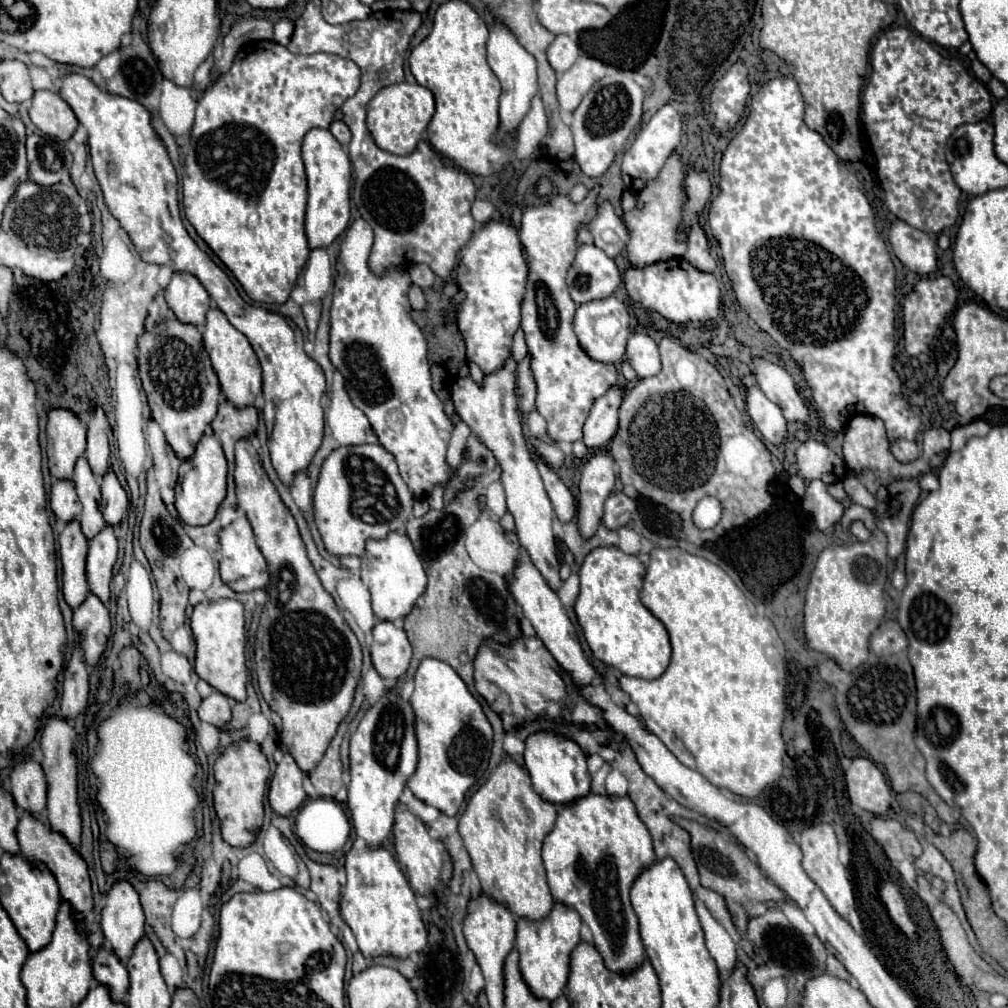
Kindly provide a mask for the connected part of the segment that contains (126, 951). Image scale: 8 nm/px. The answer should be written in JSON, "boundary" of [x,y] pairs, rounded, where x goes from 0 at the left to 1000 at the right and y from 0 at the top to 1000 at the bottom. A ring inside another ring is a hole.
{"boundary":[[[114,874],[106,886],[106,896],[100,904],[100,920],[116,949],[120,953],[128,951],[134,936],[142,930],[144,920],[138,886],[128,874]]]}

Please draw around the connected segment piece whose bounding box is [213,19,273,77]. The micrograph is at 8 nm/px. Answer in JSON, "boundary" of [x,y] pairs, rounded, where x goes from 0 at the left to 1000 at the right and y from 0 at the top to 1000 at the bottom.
{"boundary":[[[239,19],[221,39],[221,57],[213,63],[215,72],[211,72],[211,76],[223,72],[231,64],[231,59],[241,43],[263,41],[269,37],[271,37],[271,23],[267,19]]]}

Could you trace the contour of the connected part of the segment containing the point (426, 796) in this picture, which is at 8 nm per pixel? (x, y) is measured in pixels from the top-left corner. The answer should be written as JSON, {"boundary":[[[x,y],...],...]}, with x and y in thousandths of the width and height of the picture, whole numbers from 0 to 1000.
{"boundary":[[[420,654],[412,668],[412,686],[408,689],[412,707],[412,731],[416,755],[412,767],[406,771],[404,781],[414,793],[430,799],[438,807],[449,811],[461,793],[463,783],[481,767],[489,723],[473,697],[463,686],[455,670],[436,654]]]}

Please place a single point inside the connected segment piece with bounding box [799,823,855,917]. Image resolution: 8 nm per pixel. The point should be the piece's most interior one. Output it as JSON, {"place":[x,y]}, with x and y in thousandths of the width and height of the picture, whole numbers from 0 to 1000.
{"place":[813,842]}

